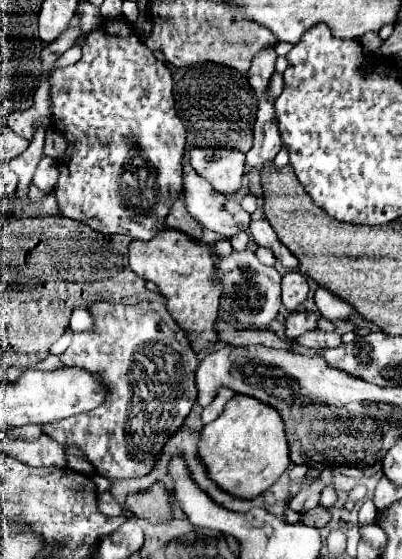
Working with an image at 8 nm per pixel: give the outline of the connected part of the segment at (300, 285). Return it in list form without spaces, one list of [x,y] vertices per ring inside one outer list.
[[[289,271],[287,275],[283,275],[281,291],[283,291],[283,305],[289,311],[295,311],[301,303],[305,303],[309,295],[309,285],[305,275],[299,271]]]

